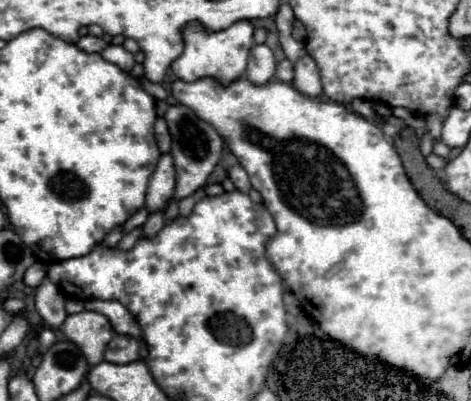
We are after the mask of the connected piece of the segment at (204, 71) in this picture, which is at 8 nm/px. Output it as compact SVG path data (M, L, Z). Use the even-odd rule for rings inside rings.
M238 20L220 32L206 32L198 24L186 26L186 30L184 30L184 44L186 46L184 46L184 52L172 62L174 74L186 82L214 76L220 82L228 84L236 78L240 78L246 72L248 54L250 54L250 48L254 46L252 34L254 34L254 26L250 20Z

